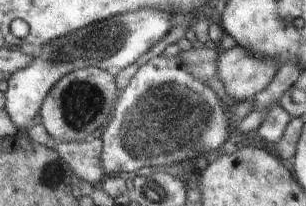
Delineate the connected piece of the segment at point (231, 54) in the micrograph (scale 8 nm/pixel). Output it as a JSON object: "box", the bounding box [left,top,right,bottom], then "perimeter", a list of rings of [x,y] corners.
{"box":[216,45,277,103],"perimeter":[[[240,45],[218,53],[216,72],[235,103],[251,100],[267,88],[277,73],[276,62],[260,60]]]}

